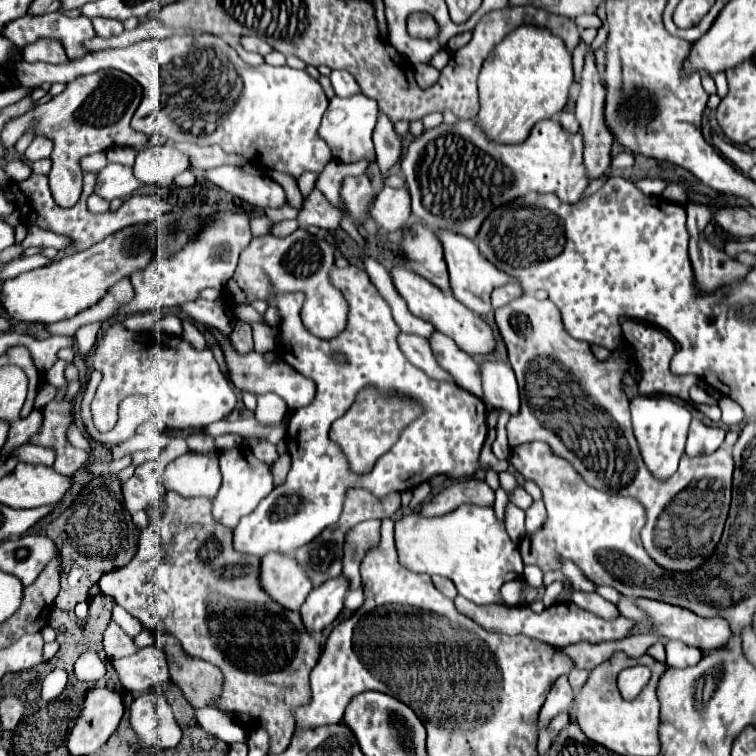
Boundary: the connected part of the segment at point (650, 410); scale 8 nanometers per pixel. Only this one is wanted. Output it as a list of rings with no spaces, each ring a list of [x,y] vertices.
[[[635,397],[631,401],[631,423],[647,469],[657,481],[667,481],[677,472],[681,455],[684,454],[691,413],[671,397]]]

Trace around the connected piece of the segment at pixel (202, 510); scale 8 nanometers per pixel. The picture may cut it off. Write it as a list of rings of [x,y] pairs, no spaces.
[[[167,493],[165,495],[165,513],[161,517],[157,517],[157,525],[151,525],[147,527],[147,533],[151,535],[151,541],[139,541],[137,545],[137,553],[135,557],[129,561],[129,565],[125,565],[123,569],[115,569],[111,573],[105,573],[99,581],[99,585],[93,585],[89,590],[89,598],[95,597],[103,591],[107,595],[111,595],[123,609],[127,609],[133,617],[137,617],[141,623],[145,623],[147,629],[161,629],[165,633],[171,633],[175,635],[183,649],[189,651],[189,655],[193,657],[199,657],[199,659],[205,659],[213,665],[217,665],[223,673],[223,685],[221,685],[221,693],[219,693],[219,699],[217,703],[213,703],[215,709],[223,711],[223,713],[245,713],[249,717],[247,723],[241,723],[237,717],[233,717],[239,725],[245,725],[247,727],[247,733],[251,733],[253,729],[265,729],[269,733],[269,755],[275,755],[275,753],[283,753],[283,749],[287,749],[289,745],[289,737],[291,733],[295,731],[295,717],[293,717],[293,711],[301,705],[307,705],[311,701],[311,689],[309,689],[309,673],[311,669],[317,665],[319,661],[319,643],[307,633],[303,621],[301,621],[301,615],[295,611],[287,611],[283,609],[281,605],[275,605],[267,595],[263,595],[263,589],[259,591],[259,557],[253,557],[253,555],[241,555],[241,553],[235,553],[231,549],[231,529],[223,529],[221,525],[215,525],[213,517],[211,517],[211,499],[183,499],[175,493]]]

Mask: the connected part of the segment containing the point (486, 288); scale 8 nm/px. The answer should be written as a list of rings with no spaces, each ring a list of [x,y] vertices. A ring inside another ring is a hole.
[[[447,229],[437,231],[439,239],[443,243],[445,249],[445,261],[447,261],[447,271],[449,271],[449,283],[451,283],[451,291],[453,295],[465,305],[469,307],[473,313],[477,315],[487,315],[491,311],[491,291],[495,287],[501,287],[505,283],[511,281],[511,277],[507,277],[507,273],[495,269],[495,265],[491,265],[485,257],[481,257],[475,241],[463,237],[463,235],[455,235]]]

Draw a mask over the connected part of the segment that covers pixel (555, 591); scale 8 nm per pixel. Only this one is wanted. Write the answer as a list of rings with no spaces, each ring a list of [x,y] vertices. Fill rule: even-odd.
[[[554,582],[551,585],[545,588],[543,592],[542,601],[545,607],[550,607],[556,602],[556,598],[561,594],[563,591],[563,585],[561,582]]]

